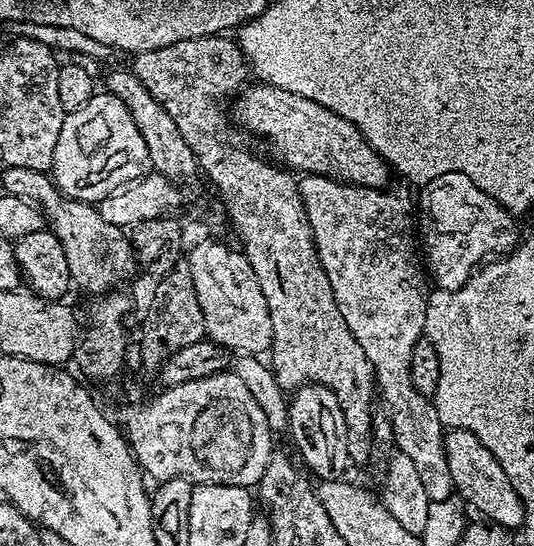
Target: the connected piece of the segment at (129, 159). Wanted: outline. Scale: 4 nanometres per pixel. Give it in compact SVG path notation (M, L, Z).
M106 90L95 95L77 110L66 113L53 150L50 175L69 200L98 202L124 186L148 175L149 151L125 103Z

